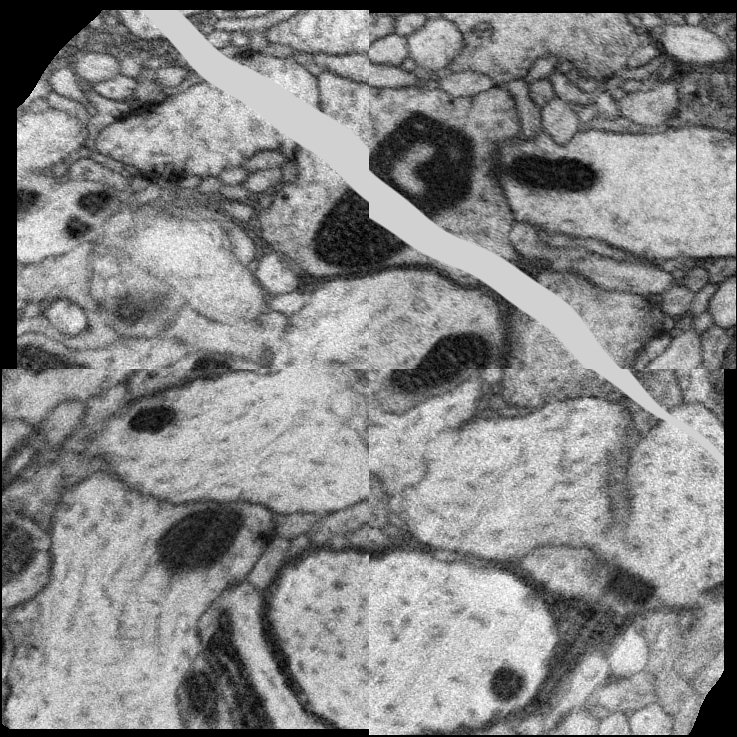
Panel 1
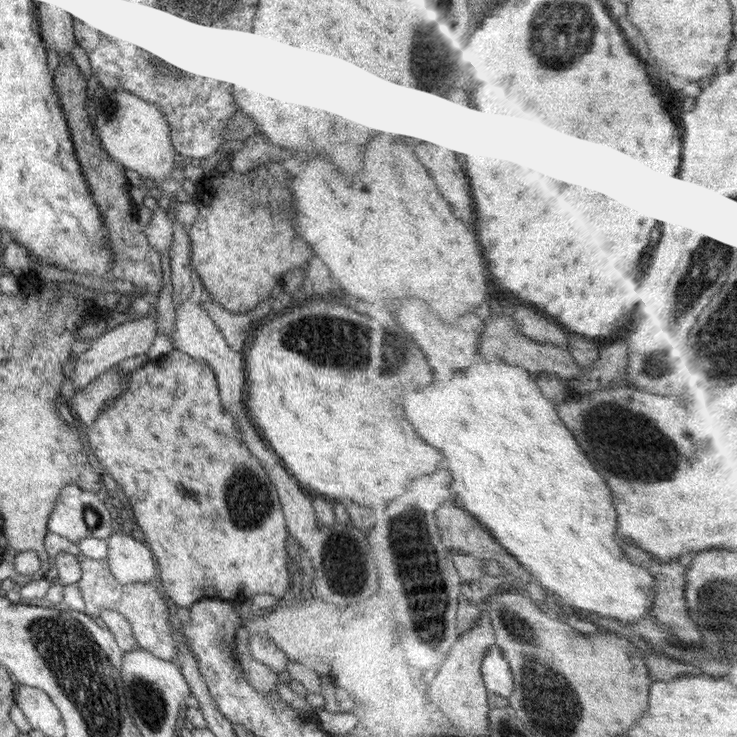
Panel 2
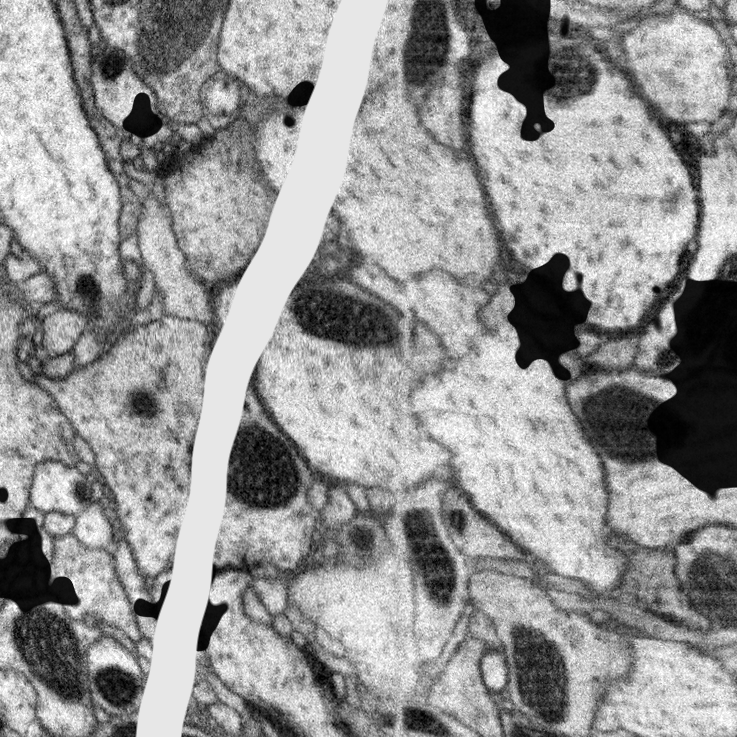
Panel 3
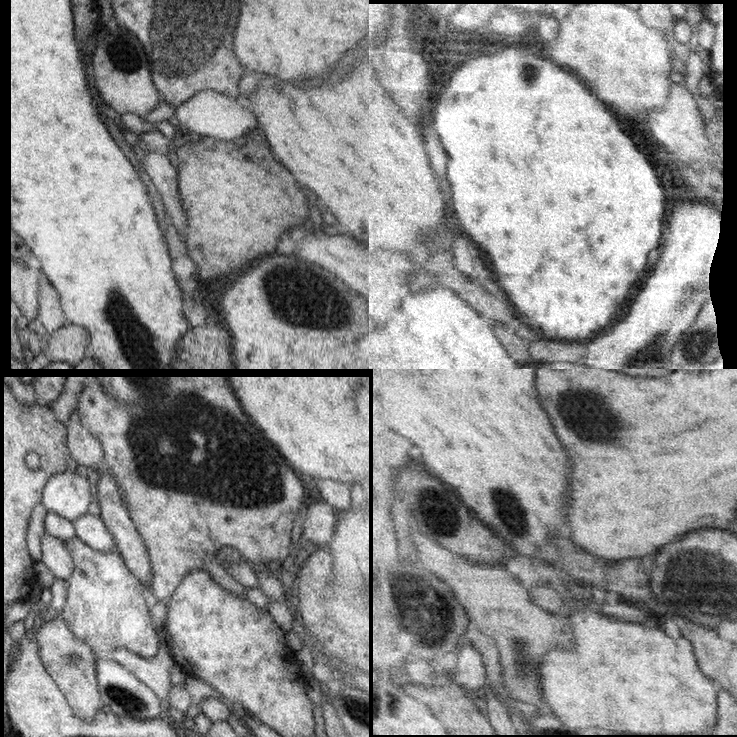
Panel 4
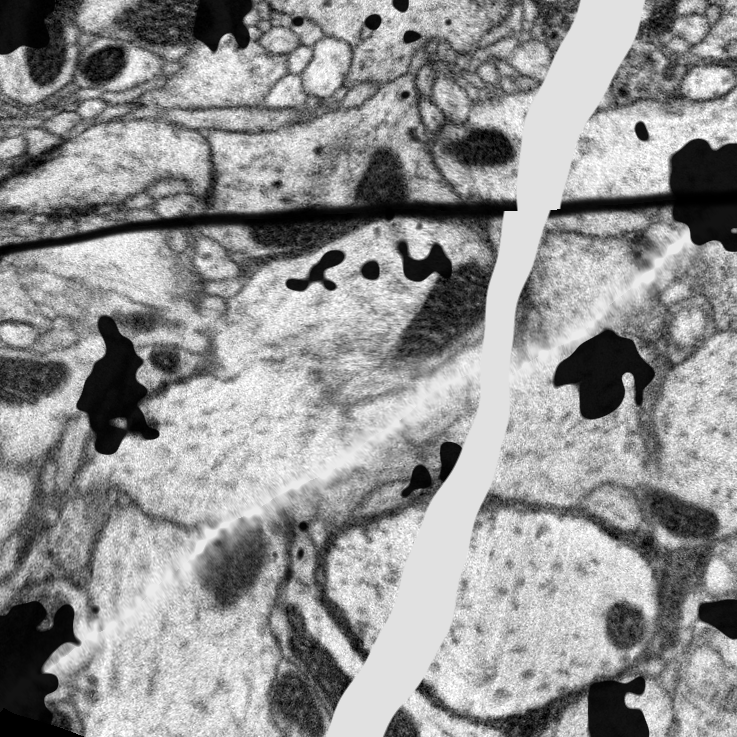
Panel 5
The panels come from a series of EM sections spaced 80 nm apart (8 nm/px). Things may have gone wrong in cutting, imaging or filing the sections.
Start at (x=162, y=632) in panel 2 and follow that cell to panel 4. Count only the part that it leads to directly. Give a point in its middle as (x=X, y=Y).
(x=105, y=606)

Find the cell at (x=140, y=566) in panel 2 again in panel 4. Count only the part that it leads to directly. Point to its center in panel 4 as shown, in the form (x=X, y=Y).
(x=89, y=529)

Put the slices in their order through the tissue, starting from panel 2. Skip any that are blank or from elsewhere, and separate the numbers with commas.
2, 3, 5, 1, 4

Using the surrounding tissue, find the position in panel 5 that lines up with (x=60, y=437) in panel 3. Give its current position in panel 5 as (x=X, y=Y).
(x=368, y=77)

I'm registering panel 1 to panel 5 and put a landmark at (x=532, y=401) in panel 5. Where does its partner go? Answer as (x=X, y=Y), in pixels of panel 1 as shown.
(x=464, y=459)

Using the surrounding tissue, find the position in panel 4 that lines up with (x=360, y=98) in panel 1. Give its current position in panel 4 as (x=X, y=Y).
(x=163, y=545)

